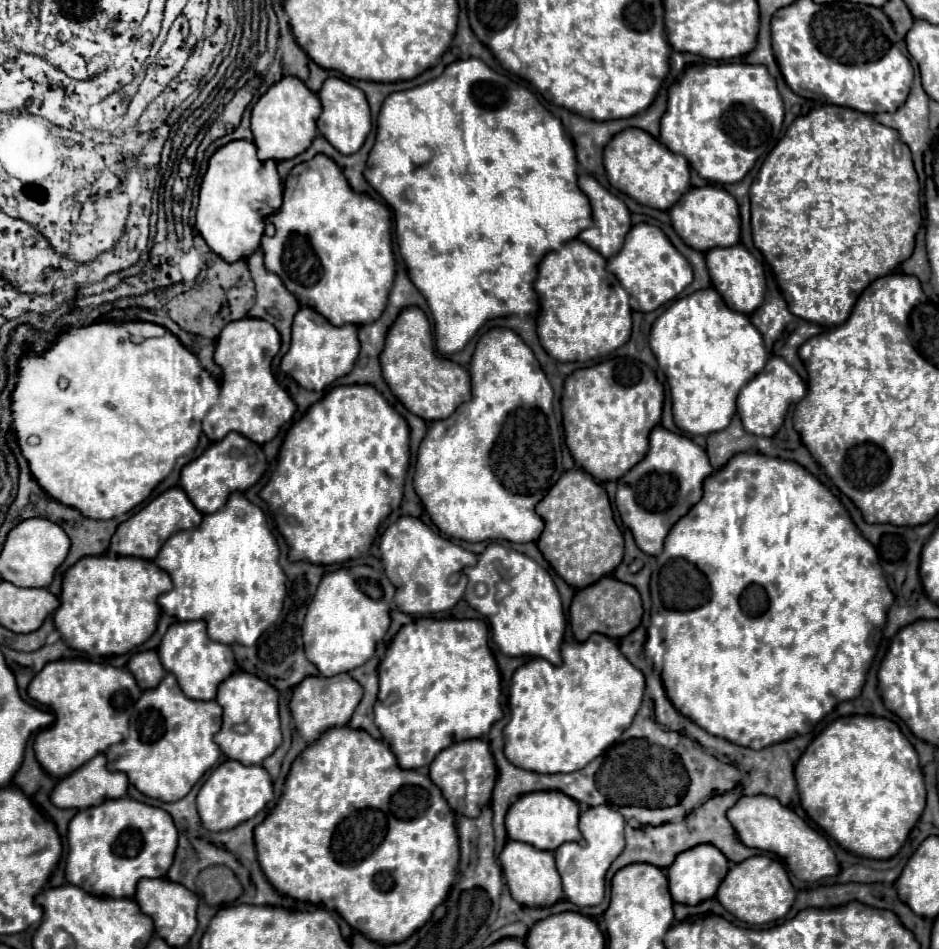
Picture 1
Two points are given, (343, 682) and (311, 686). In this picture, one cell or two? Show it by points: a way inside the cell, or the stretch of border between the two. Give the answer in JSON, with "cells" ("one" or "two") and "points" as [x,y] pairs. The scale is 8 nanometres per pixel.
{"cells":"one","points":[[327,682]]}

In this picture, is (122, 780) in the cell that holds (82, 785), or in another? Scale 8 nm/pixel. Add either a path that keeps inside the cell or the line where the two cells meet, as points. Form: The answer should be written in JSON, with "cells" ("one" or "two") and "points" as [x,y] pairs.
{"cells":"one","points":[[80,774]]}

